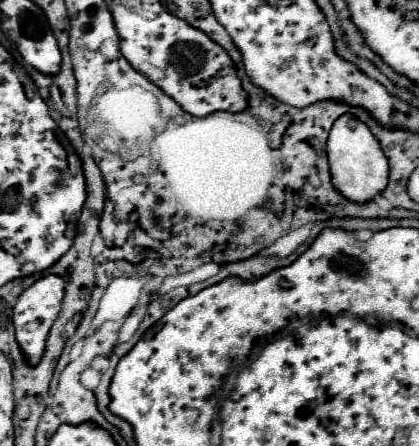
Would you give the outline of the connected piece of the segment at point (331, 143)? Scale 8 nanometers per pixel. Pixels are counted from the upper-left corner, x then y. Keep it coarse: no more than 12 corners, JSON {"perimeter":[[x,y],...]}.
{"perimeter":[[342,114],[326,142],[332,184],[368,202],[388,184],[370,128]]}

